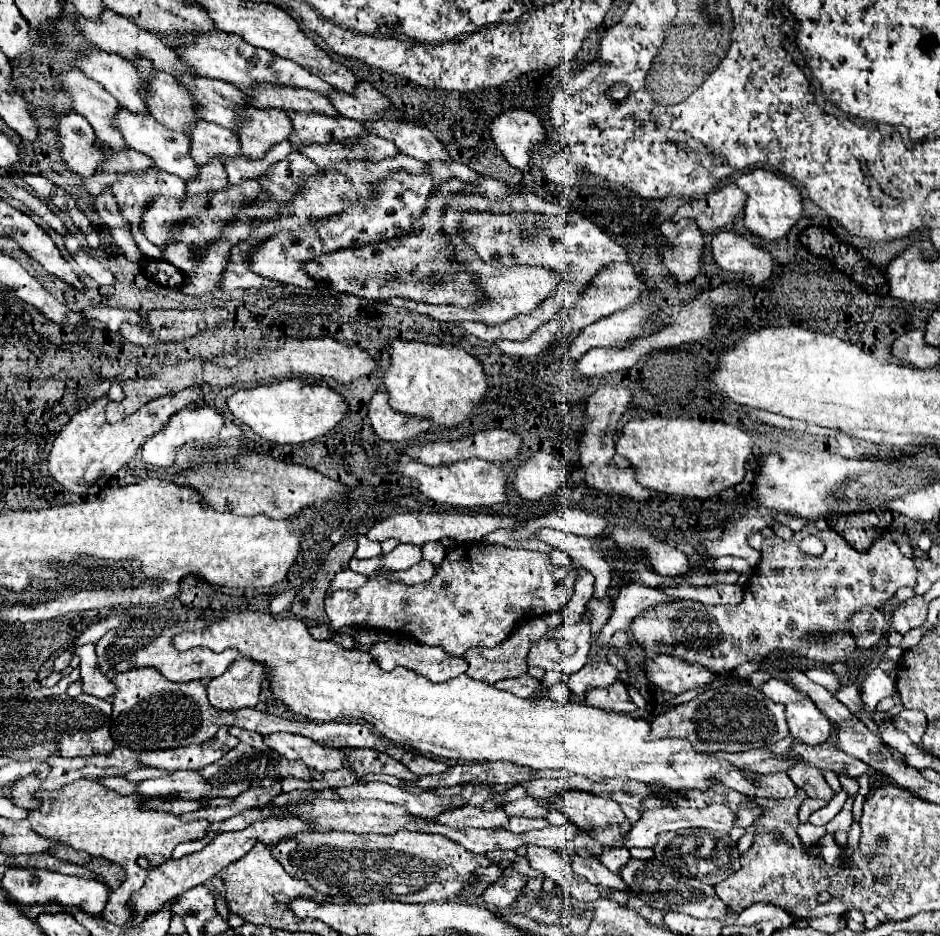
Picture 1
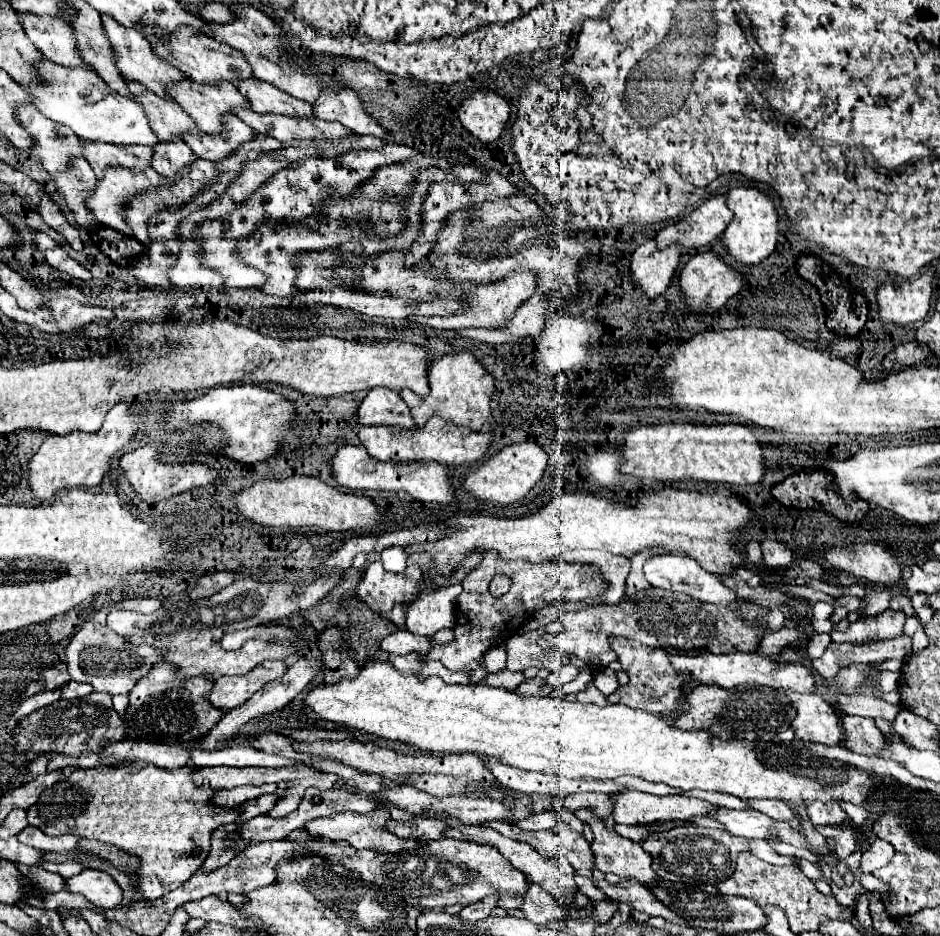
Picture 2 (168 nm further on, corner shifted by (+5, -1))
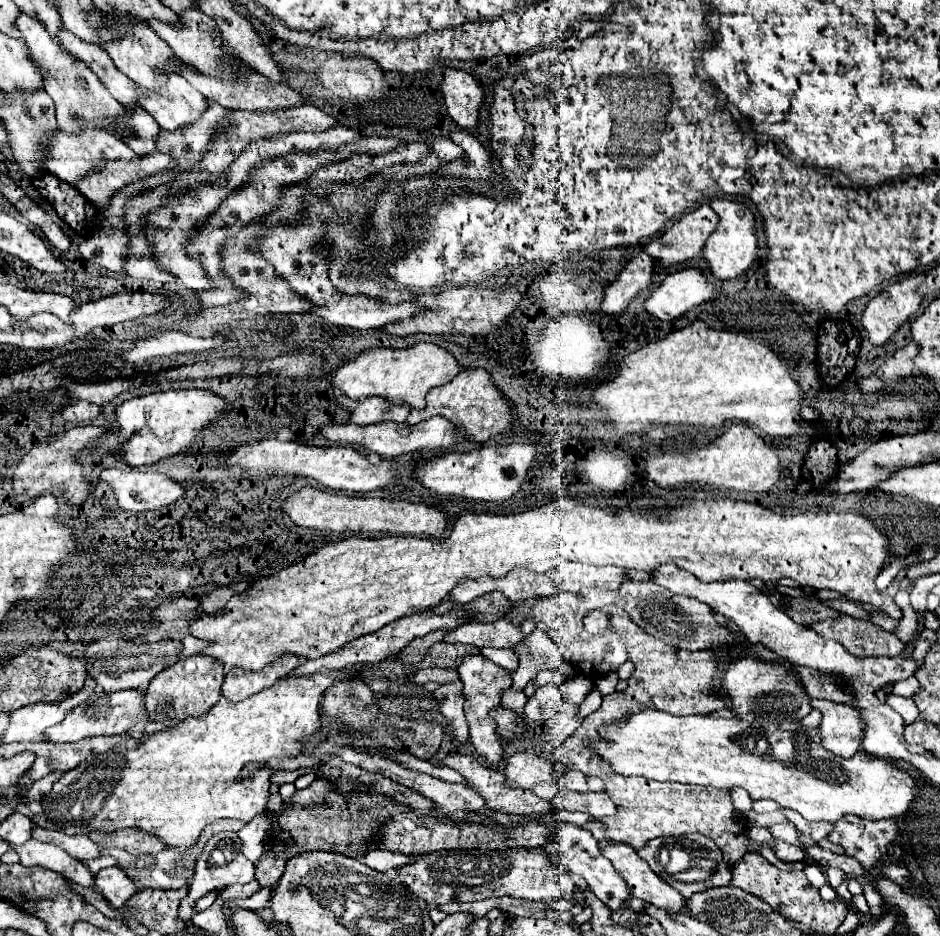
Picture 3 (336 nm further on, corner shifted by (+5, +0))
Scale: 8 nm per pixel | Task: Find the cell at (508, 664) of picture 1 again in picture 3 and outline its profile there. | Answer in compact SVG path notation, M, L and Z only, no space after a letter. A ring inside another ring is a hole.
M509 688L505 694L503 694L503 706L505 708L511 708L513 712L519 712L519 716L523 716L523 722L525 722L525 714L523 714L523 704L527 702L527 696L523 694L523 690L513 690Z

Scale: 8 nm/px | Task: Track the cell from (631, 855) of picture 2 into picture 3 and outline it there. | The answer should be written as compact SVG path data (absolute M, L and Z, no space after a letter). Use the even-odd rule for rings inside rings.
M611 844L601 852L613 864L613 868L625 876L631 896L643 898L645 902L655 904L657 908L663 908L671 914L685 912L687 900L675 888L663 882L631 846Z

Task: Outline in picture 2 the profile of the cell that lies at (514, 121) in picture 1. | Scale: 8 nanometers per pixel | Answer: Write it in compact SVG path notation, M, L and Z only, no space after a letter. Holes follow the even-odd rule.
M473 93L459 109L463 127L483 143L495 143L501 139L511 117L511 105L507 99L491 93Z

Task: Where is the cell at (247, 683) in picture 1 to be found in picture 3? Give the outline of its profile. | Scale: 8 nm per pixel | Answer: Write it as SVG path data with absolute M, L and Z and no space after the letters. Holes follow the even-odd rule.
M285 654L259 672L251 672L251 670L243 670L243 668L231 668L225 676L221 694L231 702L241 702L241 700L261 692L263 688L275 684L279 678L287 676L300 664L300 659L297 656Z

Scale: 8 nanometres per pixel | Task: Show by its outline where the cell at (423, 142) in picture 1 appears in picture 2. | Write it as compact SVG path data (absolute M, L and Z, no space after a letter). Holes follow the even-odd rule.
M325 89L319 97L319 101L313 105L315 117L325 119L325 121L337 121L345 127L349 127L357 135L373 135L383 139L385 143L389 141L389 131L383 129L373 117L367 115L363 109L363 103L359 101L359 95L353 89L347 91L331 91Z

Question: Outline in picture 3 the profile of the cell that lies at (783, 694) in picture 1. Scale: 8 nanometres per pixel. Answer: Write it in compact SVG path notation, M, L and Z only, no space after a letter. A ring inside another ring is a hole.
M811 700L813 708L821 710L821 744L841 758L851 758L861 746L865 724L859 710L849 704L835 704L829 700Z

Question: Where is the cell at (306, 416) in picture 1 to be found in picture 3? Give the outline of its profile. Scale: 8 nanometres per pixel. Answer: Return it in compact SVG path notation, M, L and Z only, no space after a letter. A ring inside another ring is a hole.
M165 390L137 396L119 404L115 408L115 420L119 424L119 452L123 462L139 468L185 452L187 448L195 446L195 438L199 436L201 428L215 422L225 406L225 400L209 390Z

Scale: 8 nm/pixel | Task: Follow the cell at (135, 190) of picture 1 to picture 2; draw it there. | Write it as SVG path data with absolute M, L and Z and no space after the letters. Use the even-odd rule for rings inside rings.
M85 141L85 159L89 161L91 169L95 171L97 179L103 177L105 169L109 167L123 167L123 169L133 169L133 173L143 173L143 169L151 167L151 155L153 151L141 145L131 145L131 147L117 147L109 143L95 143L95 141Z

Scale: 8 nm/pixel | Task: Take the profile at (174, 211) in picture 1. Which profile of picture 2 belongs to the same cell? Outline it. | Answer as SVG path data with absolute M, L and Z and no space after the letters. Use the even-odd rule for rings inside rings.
M107 169L105 179L97 181L97 189L91 193L87 203L105 227L133 237L133 229L127 225L127 221L123 221L123 209L127 209L127 201L141 191L171 187L169 183L171 181L159 177L155 169L147 169L139 175L131 173L129 169Z

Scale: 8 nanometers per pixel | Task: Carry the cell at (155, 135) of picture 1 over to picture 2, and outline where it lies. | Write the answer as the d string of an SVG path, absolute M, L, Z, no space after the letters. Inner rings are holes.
M45 61L39 65L45 85L29 89L35 95L35 107L49 119L71 127L79 137L89 141L103 141L111 145L147 145L155 151L159 137L151 131L147 113L135 101L127 101L109 89L109 85L93 71L87 69L67 69L57 63Z

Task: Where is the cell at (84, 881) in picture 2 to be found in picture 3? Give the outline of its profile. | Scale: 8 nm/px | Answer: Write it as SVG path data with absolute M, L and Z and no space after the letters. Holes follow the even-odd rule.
M119 866L103 868L99 874L95 874L95 886L113 908L123 908L125 902L139 890Z

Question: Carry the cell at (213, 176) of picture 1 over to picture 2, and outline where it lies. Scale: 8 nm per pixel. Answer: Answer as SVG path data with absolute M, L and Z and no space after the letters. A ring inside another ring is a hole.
M173 139L171 143L157 145L151 167L161 177L165 177L169 181L177 181L181 177L183 169L187 169L187 165L191 165L195 161L197 161L197 157L195 157L195 153L191 153L191 149L185 141Z

